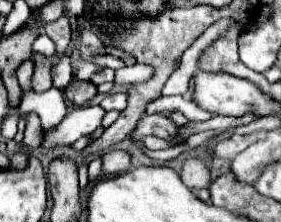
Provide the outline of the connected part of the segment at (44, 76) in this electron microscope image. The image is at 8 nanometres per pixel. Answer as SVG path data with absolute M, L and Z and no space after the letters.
M34 56L34 58L36 58L36 72L32 78L32 88L36 92L44 92L44 90L52 88L52 76L50 76L52 62L46 60L44 56Z

